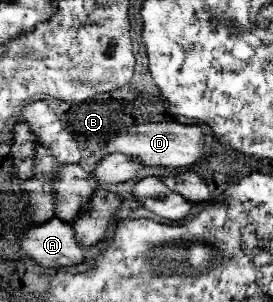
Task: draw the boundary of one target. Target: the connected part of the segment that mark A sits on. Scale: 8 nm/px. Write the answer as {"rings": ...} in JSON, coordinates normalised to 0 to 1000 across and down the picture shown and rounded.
{"rings":[[[190,722],[168,742],[147,742],[147,748],[117,748],[88,775],[66,775],[66,808],[103,854],[117,854],[132,874],[168,881],[168,887],[271,881],[271,874],[308,868],[308,828],[315,821],[293,801],[278,801],[271,762],[256,755],[256,742],[242,742],[212,722]]]}

